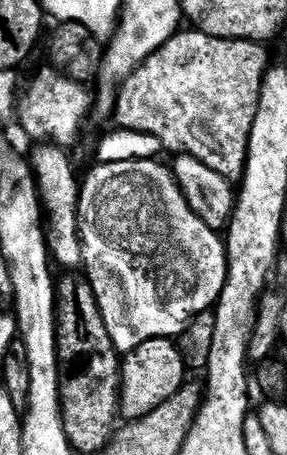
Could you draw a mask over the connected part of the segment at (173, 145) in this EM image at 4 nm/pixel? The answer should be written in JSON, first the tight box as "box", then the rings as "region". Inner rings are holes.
{"box":[141,32,271,171],"region":[[[203,32],[203,42],[189,66],[189,74],[183,66],[183,74],[175,74],[175,82],[159,86],[155,92],[147,92],[147,98],[155,102],[155,128],[153,128],[153,104],[145,110],[145,118],[141,122],[149,122],[151,128],[145,128],[141,134],[157,136],[166,149],[173,152],[186,152],[187,157],[204,164],[213,171],[221,168],[221,164],[229,164],[229,168],[237,168],[237,164],[246,164],[249,153],[249,139],[252,126],[256,120],[257,108],[260,105],[261,86],[267,71],[271,67],[269,56],[265,53],[266,45],[256,40],[228,40],[215,38]]]}

